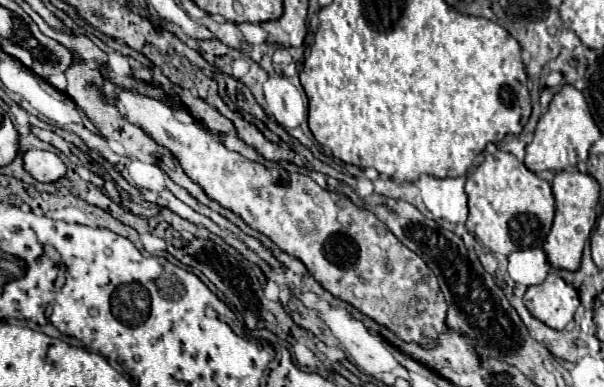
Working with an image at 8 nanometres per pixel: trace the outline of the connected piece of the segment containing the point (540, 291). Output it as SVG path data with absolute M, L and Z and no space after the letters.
M548 274L542 284L526 290L524 304L530 314L542 320L546 326L564 330L580 306L580 298L572 284L566 284L558 274Z

